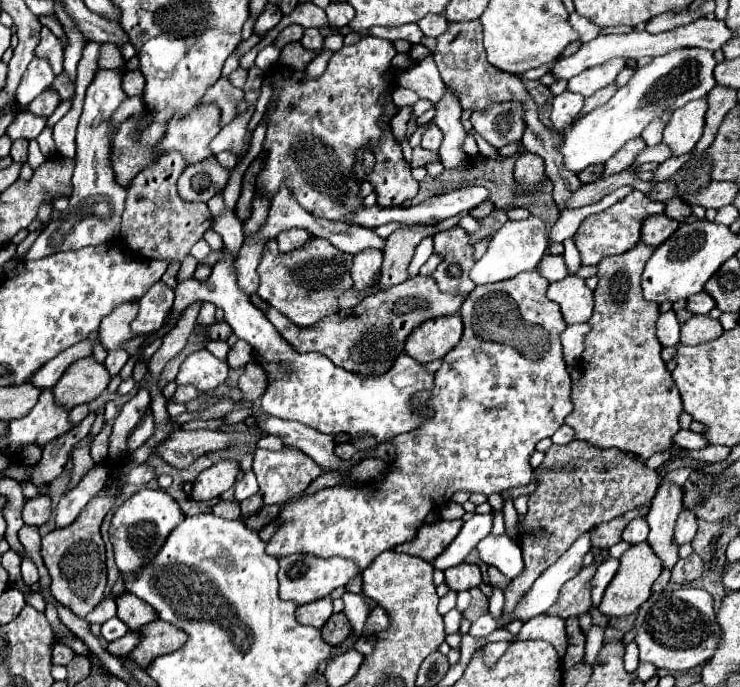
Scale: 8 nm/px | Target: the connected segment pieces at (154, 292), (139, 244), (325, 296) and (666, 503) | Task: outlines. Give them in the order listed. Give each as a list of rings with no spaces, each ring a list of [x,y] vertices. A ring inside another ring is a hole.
[[[157,282],[155,286],[151,286],[151,290],[147,290],[147,294],[139,300],[139,314],[137,318],[133,320],[131,328],[137,332],[137,334],[143,334],[143,332],[157,332],[163,322],[165,322],[165,316],[167,312],[171,310],[173,306],[173,290],[163,284],[163,282]]]
[[[163,154],[155,164],[137,174],[131,188],[127,190],[121,238],[131,250],[149,260],[165,260],[167,264],[181,262],[189,254],[191,246],[201,240],[203,232],[211,226],[207,204],[191,204],[179,198],[177,178],[185,166],[187,160],[183,154]]]
[[[323,238],[311,240],[311,262],[281,262],[281,252],[277,242],[271,240],[265,246],[261,264],[257,268],[261,284],[257,294],[281,314],[285,314],[295,326],[309,328],[323,320],[325,316],[339,312],[339,294],[353,286],[351,280],[351,264],[353,256],[347,252],[337,250],[331,242]]]
[[[661,482],[659,490],[651,502],[651,508],[647,512],[647,522],[649,522],[649,546],[653,552],[661,558],[663,568],[673,568],[677,558],[679,548],[673,544],[673,528],[675,520],[681,510],[681,498],[683,498],[683,488],[675,486],[673,482]]]

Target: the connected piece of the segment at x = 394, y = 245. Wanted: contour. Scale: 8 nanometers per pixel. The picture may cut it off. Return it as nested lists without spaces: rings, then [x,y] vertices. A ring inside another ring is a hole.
[[[470,211],[440,221],[437,226],[411,226],[411,228],[403,228],[403,230],[393,232],[387,238],[387,244],[383,248],[385,258],[383,258],[383,266],[381,266],[381,274],[379,274],[379,290],[387,290],[387,288],[401,284],[409,278],[407,266],[409,266],[413,252],[415,252],[417,244],[421,242],[421,238],[433,236],[435,232],[456,226],[459,220]]]

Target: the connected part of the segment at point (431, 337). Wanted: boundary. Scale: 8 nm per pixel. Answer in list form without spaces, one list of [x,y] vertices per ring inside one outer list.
[[[459,314],[433,318],[429,322],[423,322],[423,326],[417,326],[407,336],[405,352],[417,362],[433,362],[455,348],[455,344],[461,340],[461,332],[463,322]]]

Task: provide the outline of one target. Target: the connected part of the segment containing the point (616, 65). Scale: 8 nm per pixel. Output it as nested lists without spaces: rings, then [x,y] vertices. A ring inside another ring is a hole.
[[[613,58],[601,66],[593,66],[587,72],[581,72],[579,76],[569,80],[567,90],[569,92],[577,92],[577,94],[585,94],[585,98],[589,98],[591,94],[595,94],[599,88],[615,82],[617,74],[625,68],[625,58]]]

